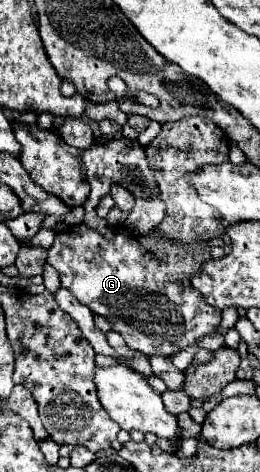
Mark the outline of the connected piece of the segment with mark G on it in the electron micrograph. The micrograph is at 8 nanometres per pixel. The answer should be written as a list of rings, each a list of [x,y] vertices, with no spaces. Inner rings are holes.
[[[83,222],[74,225],[74,227],[70,227],[68,231],[64,231],[62,235],[58,235],[58,237],[54,239],[52,247],[48,249],[48,259],[46,259],[46,261],[60,273],[60,283],[62,283],[62,285],[64,285],[64,287],[66,287],[66,289],[68,289],[68,291],[70,291],[82,305],[90,307],[96,315],[104,315],[104,317],[112,323],[114,331],[118,331],[118,333],[126,339],[126,345],[128,345],[130,349],[140,351],[140,353],[144,353],[144,355],[164,355],[164,357],[172,357],[174,353],[178,353],[178,351],[182,351],[184,347],[192,345],[196,339],[200,339],[200,337],[212,333],[212,331],[220,325],[222,311],[218,311],[216,307],[210,307],[210,305],[202,299],[202,295],[198,295],[198,291],[194,291],[194,289],[190,287],[190,271],[198,271],[198,263],[204,263],[204,261],[210,257],[210,249],[190,253],[190,251],[186,251],[186,245],[180,243],[180,241],[154,239],[154,237],[150,237],[150,235],[134,235],[134,233],[130,233],[130,231],[126,233],[124,227],[116,227],[114,231],[116,231],[116,237],[114,237],[112,241],[108,241],[108,239],[104,239],[98,231],[86,227]]]

